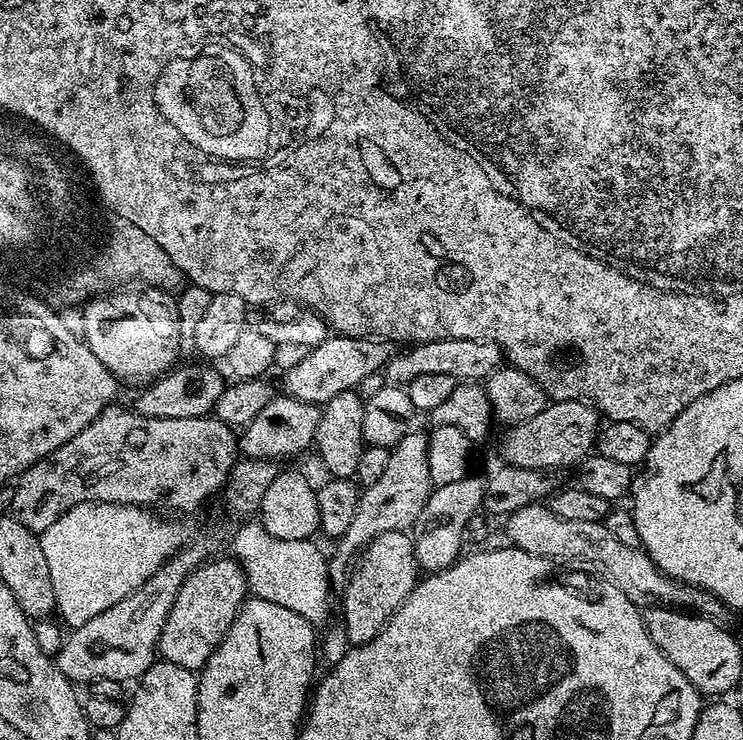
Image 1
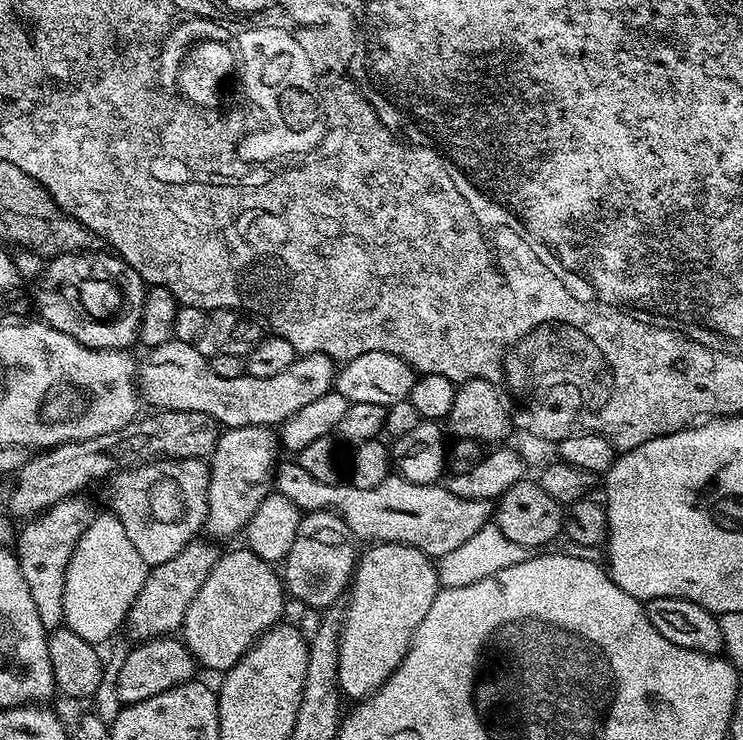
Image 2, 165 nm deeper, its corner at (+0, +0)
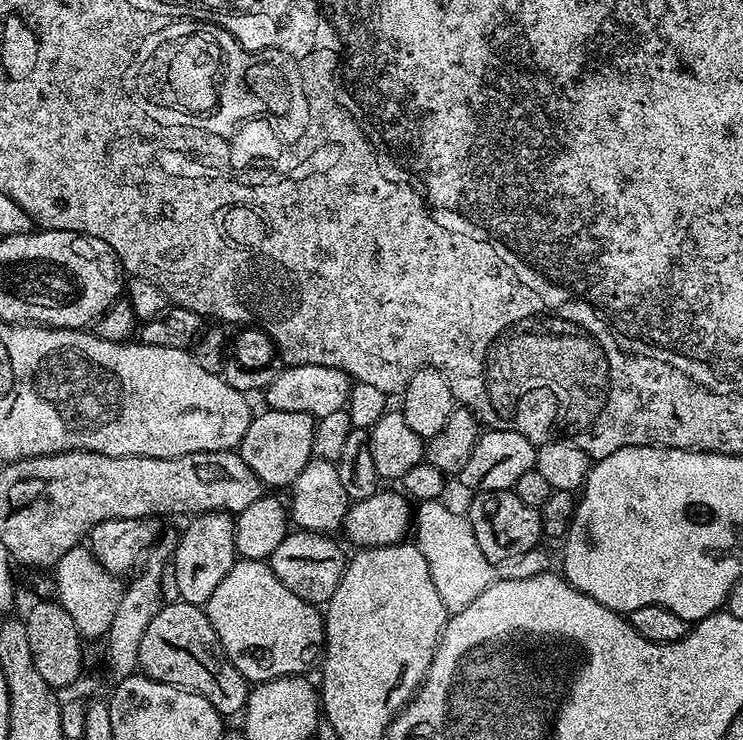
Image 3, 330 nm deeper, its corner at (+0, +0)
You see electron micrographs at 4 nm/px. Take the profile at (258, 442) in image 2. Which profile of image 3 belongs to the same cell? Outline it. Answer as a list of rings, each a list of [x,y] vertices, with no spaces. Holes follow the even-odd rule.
[[[202,512],[188,524],[185,532],[179,533],[175,555],[170,561],[171,571],[176,571],[176,588],[179,599],[188,604],[207,605],[210,594],[218,582],[230,574],[238,557],[234,546],[235,519],[227,512]]]

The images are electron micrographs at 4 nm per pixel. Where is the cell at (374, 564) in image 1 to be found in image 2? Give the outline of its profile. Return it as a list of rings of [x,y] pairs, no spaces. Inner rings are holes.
[[[373,543],[372,548],[364,557],[359,557],[358,563],[355,565],[354,575],[351,578],[350,594],[352,597],[348,600],[348,608],[344,612],[344,622],[340,630],[340,649],[338,650],[338,682],[340,683],[341,693],[345,697],[348,696],[352,702],[359,702],[365,696],[371,696],[377,692],[382,685],[390,678],[390,674],[400,665],[402,658],[406,654],[406,650],[410,646],[410,642],[414,638],[414,634],[418,630],[418,626],[422,622],[422,618],[426,618],[426,610],[430,610],[430,606],[434,602],[438,591],[438,568],[434,563],[433,557],[427,556],[422,550],[411,548],[405,544],[378,544]]]

